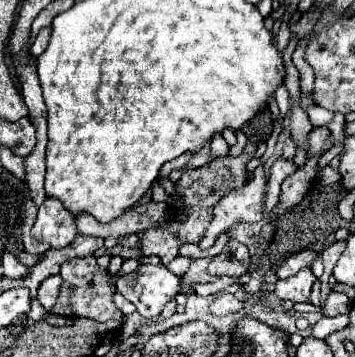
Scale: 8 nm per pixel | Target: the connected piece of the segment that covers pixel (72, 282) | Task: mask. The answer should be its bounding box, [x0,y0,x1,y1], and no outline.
[26,254,124,322]

